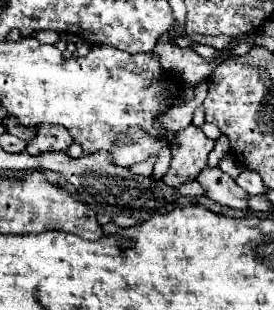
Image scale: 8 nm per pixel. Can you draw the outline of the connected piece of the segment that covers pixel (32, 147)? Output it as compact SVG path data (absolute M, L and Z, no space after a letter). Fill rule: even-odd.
M36 127L36 135L28 141L26 151L30 155L46 153L46 151L66 151L72 139L68 137L68 131L64 127Z

